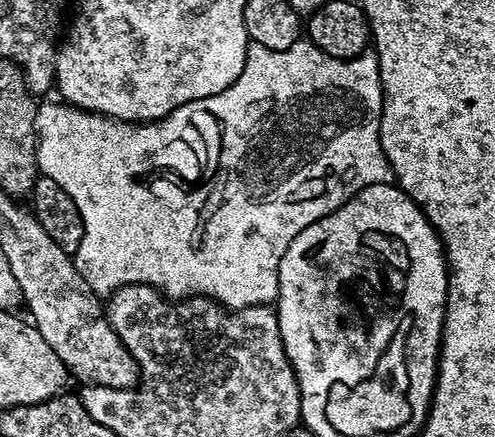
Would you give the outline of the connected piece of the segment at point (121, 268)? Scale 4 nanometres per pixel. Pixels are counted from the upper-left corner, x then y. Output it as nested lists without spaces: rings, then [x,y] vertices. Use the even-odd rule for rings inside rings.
[[[307,39],[295,41],[286,51],[270,51],[266,47],[252,43],[248,46],[242,75],[238,75],[238,79],[229,89],[213,97],[186,103],[160,121],[147,123],[116,121],[112,117],[89,113],[87,109],[78,109],[74,105],[59,104],[55,105],[54,102],[48,101],[36,110],[36,168],[43,176],[54,179],[54,183],[58,183],[58,187],[62,187],[62,191],[66,191],[66,195],[70,195],[70,199],[74,199],[78,207],[84,224],[84,234],[82,243],[74,254],[76,270],[80,272],[82,279],[86,279],[86,283],[90,283],[90,287],[97,295],[111,295],[123,285],[152,285],[157,290],[163,291],[167,298],[210,297],[228,309],[272,305],[278,295],[278,267],[294,235],[310,227],[310,223],[330,215],[367,185],[386,185],[393,180],[392,169],[388,165],[380,142],[380,116],[384,106],[384,92],[380,82],[378,59],[372,51],[365,51],[359,57],[338,59],[326,55]],[[166,137],[168,139],[176,137],[176,141],[180,143],[182,163],[190,162],[192,153],[204,153],[204,158],[196,169],[196,182],[193,185],[191,182],[181,193],[170,191],[168,185],[162,183],[162,179],[150,181],[148,173],[140,171],[142,159],[150,151],[158,151],[158,147],[162,147]]]

